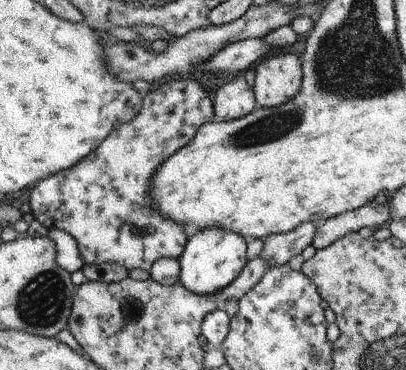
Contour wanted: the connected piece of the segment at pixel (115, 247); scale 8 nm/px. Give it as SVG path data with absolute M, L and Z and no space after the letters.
M192 76L172 78L144 97L140 114L129 123L122 124L80 163L42 179L30 188L32 214L44 226L62 229L71 234L78 243L80 256L85 264L117 263L126 268L150 270L158 259L179 259L188 245L183 224L164 216L153 207L150 196L153 176L161 164L176 155L182 147L196 138L197 132L210 121L215 121L213 98Z

